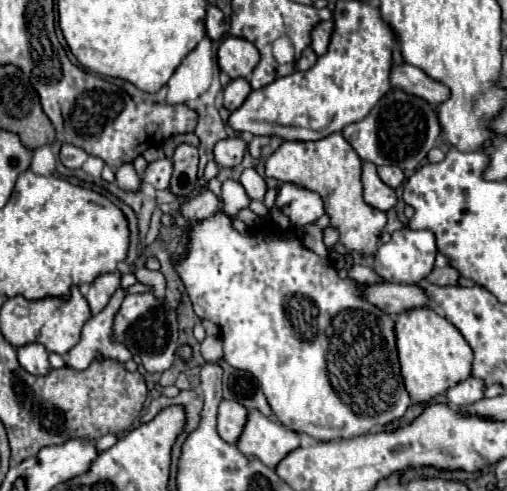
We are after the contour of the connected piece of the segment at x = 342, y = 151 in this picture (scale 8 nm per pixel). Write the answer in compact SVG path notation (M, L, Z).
M340 132L316 142L282 142L282 146L266 160L266 176L276 178L278 182L292 182L322 196L324 210L330 216L330 228L340 234L340 244L348 252L372 258L378 250L378 236L386 226L386 214L370 208L362 200L360 172L362 162Z

